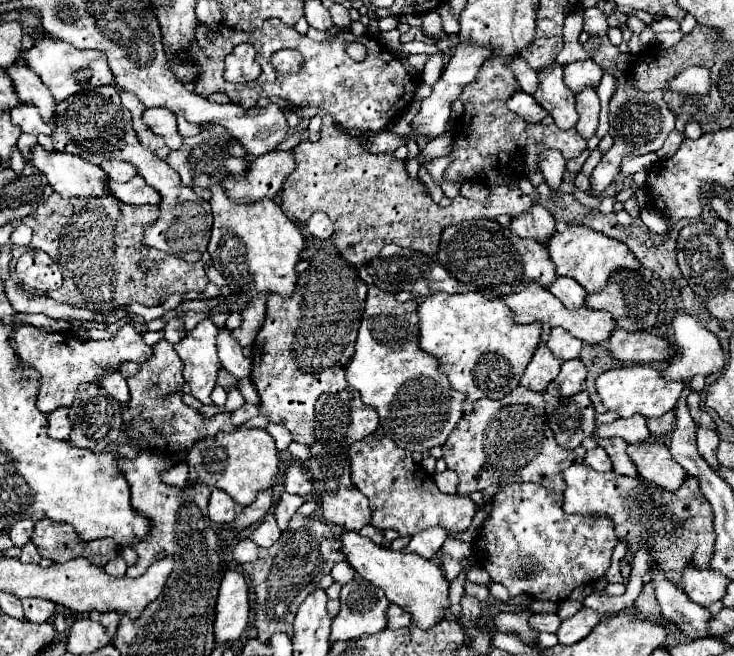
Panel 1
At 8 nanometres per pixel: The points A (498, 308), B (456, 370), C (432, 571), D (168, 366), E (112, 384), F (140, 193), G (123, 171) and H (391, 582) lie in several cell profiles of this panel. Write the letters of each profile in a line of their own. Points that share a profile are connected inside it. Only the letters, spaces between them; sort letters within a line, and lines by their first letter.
A B
C H
D
E
F
G

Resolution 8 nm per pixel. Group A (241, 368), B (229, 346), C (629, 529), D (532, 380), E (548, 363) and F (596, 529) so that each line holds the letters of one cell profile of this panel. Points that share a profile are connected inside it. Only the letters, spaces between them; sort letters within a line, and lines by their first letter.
A B
C
D E
F

